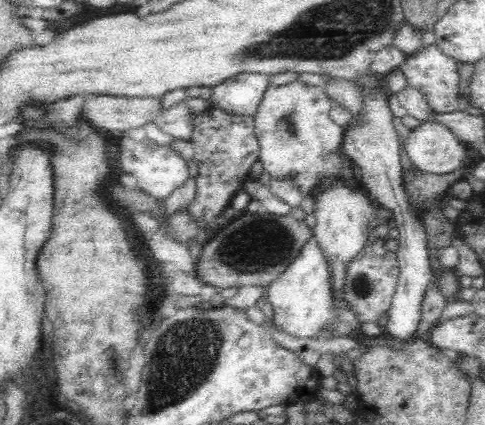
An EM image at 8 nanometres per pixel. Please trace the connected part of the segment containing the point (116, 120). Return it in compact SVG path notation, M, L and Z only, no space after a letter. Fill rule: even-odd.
M85 95L82 119L92 122L99 131L126 131L156 119L162 112L161 100L152 97L121 97L110 95Z

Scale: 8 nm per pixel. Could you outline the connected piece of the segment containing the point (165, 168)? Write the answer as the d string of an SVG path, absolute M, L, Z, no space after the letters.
M121 138L118 142L116 162L118 162L121 172L130 174L134 178L134 182L140 190L160 203L166 200L181 184L184 184L189 177L185 160L174 154L168 145L146 138L138 142L130 138Z

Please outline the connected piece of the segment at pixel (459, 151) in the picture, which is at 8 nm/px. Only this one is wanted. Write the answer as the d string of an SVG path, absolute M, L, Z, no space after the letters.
M422 122L420 126L411 130L404 146L413 166L417 166L422 173L440 176L450 174L456 170L466 171L464 160L469 145L461 141L451 131L451 128L444 124Z

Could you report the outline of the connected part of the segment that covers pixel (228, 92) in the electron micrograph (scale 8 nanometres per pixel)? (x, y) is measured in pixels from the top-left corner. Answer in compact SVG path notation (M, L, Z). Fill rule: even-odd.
M240 71L213 84L207 101L227 112L254 114L268 83L266 73Z

